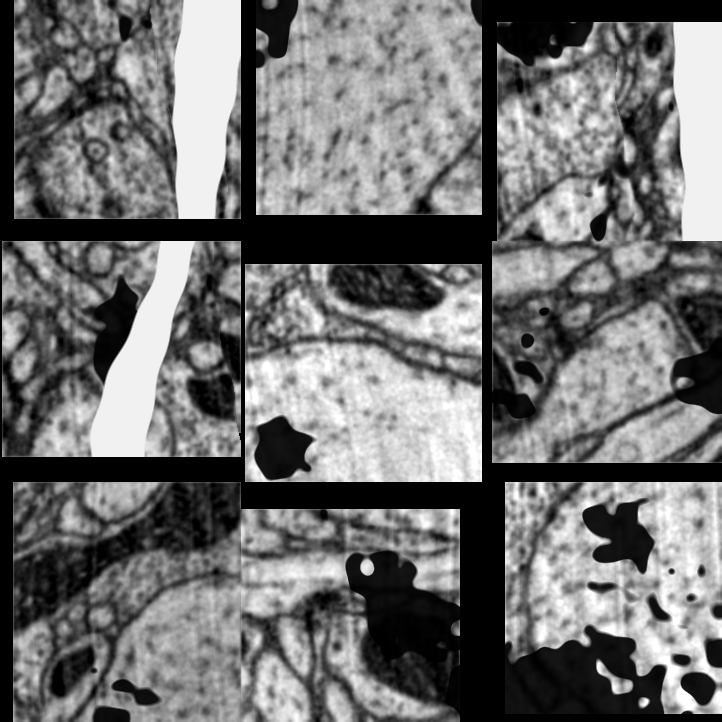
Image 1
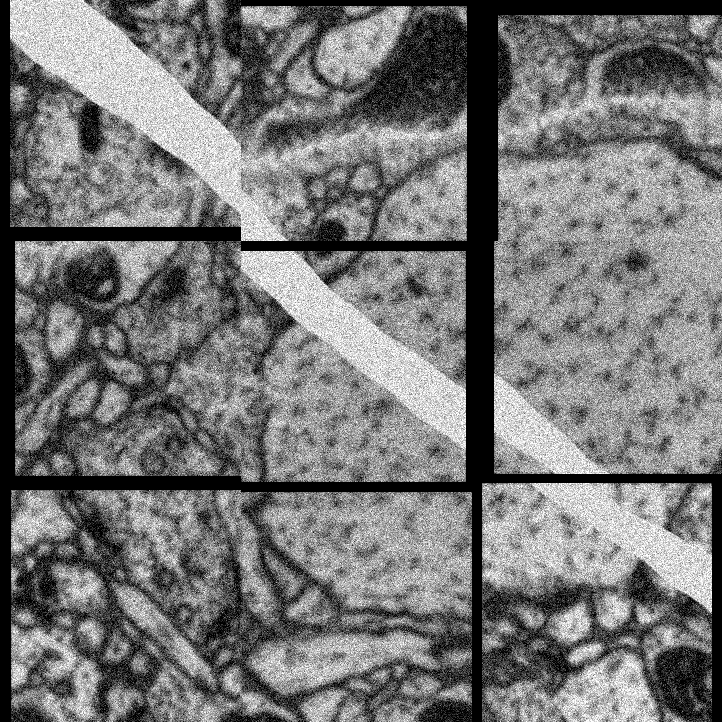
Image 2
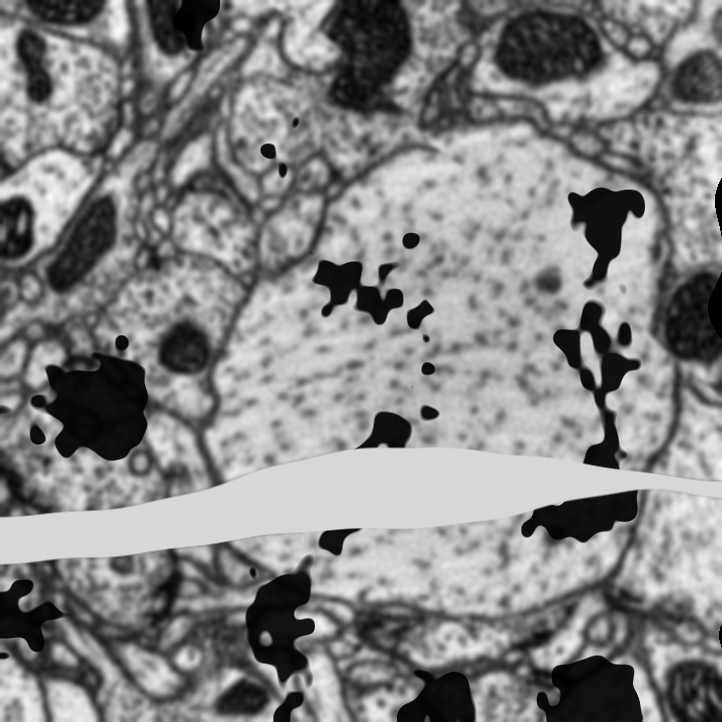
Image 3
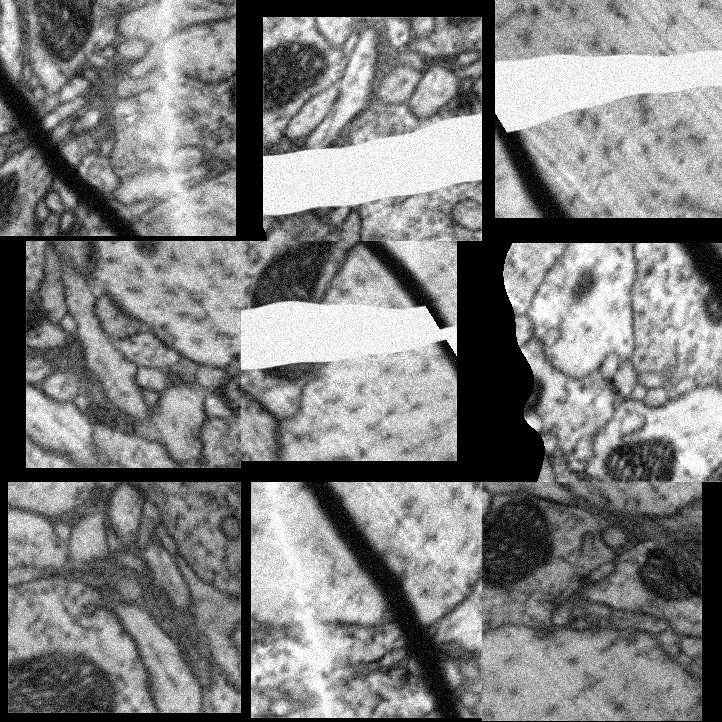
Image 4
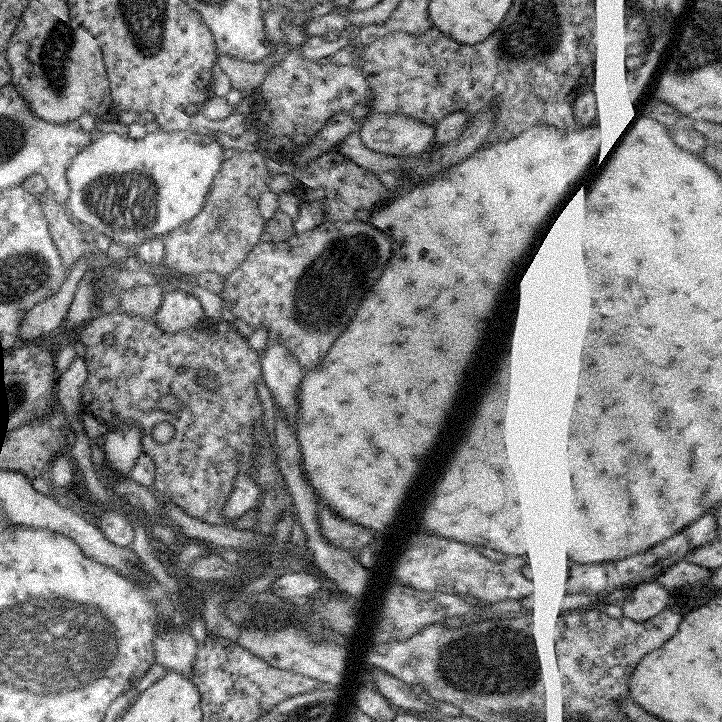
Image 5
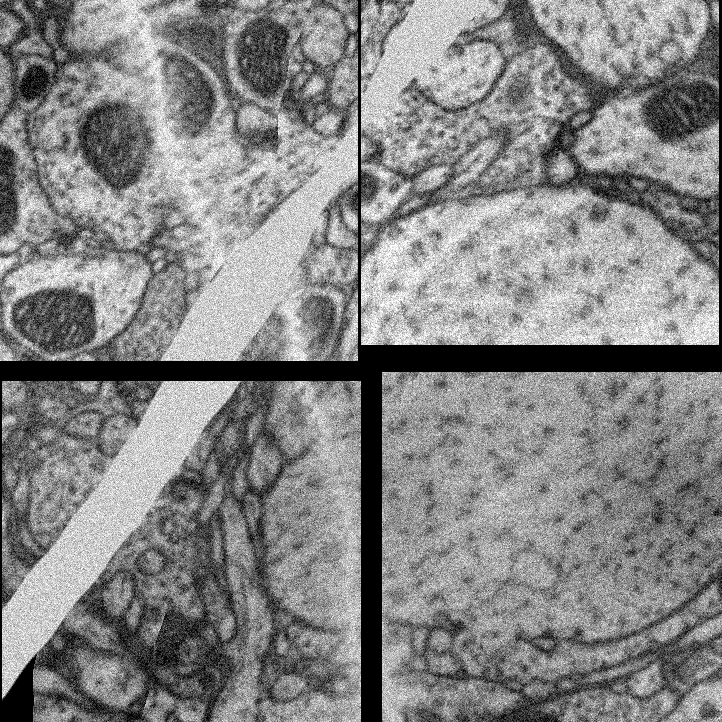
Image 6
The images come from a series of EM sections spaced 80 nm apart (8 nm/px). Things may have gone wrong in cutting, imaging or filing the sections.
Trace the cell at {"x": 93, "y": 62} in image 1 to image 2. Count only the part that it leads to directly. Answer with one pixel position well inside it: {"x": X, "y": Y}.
{"x": 134, "y": 375}

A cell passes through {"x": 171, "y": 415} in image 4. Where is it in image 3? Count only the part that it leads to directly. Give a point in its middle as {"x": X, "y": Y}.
{"x": 319, "y": 684}

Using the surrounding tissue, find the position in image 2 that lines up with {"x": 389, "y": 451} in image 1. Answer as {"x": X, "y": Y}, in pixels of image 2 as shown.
{"x": 680, "y": 240}

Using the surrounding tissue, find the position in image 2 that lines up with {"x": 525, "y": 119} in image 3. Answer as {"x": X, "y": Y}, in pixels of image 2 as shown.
{"x": 650, "y": 145}

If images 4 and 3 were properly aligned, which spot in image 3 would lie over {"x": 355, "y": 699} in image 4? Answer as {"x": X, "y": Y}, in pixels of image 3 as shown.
{"x": 488, "y": 695}

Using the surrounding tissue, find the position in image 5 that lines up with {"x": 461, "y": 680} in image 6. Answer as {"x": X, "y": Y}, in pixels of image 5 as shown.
{"x": 416, "y": 590}

